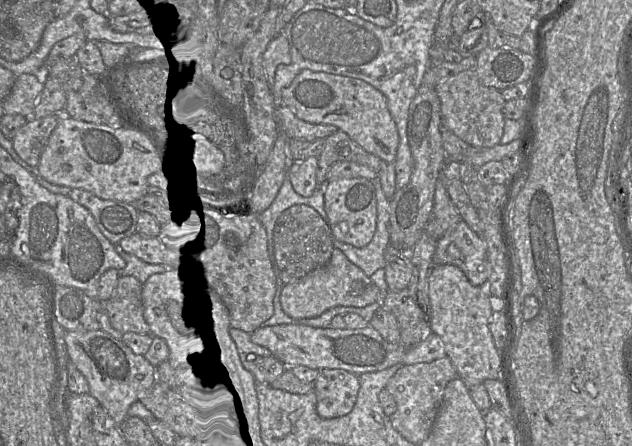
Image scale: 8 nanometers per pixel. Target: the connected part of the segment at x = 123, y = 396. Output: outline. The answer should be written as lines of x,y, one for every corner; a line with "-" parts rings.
102,329
66,331
64,341
70,361
86,378
89,394
96,398
112,419
122,425
129,407
140,401
157,382
156,368
143,355
136,355
121,340

